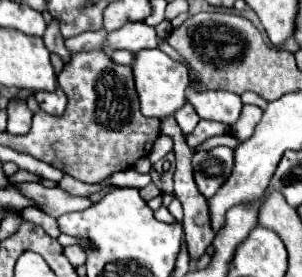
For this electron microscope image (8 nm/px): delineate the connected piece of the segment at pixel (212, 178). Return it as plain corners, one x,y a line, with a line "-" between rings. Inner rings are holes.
215,147
213,151
195,153
191,159
193,175
199,193
213,197
217,189
227,181
233,169
233,151
229,147

